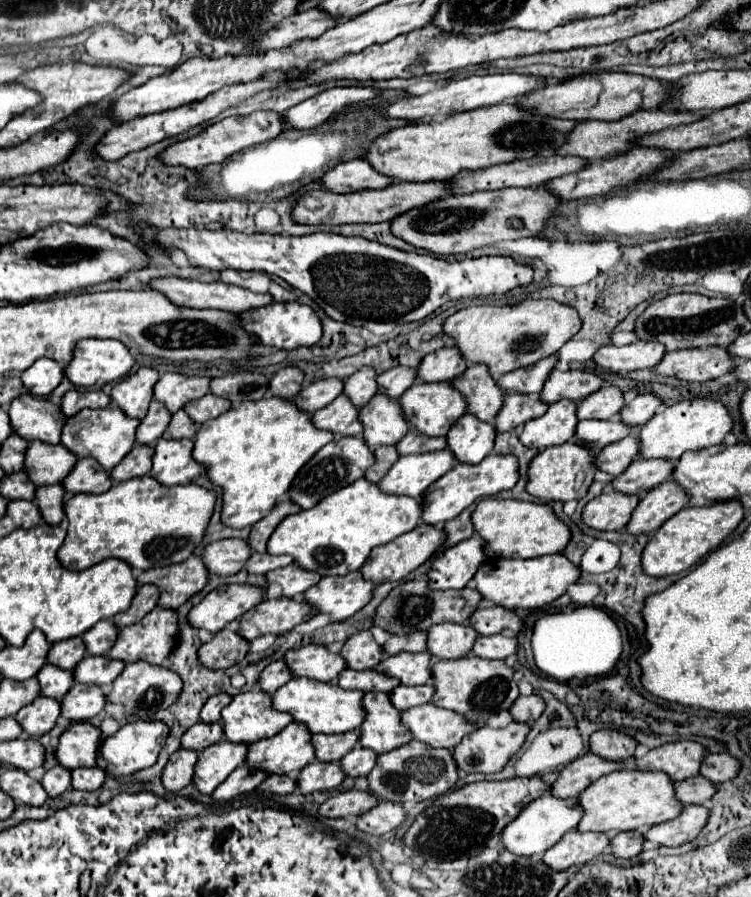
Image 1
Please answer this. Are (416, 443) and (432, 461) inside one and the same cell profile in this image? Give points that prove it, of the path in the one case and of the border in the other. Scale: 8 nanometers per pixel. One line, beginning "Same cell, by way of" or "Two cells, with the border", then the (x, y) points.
Two cells, with the border (400, 457), (408, 455), (426, 454), (427, 452), (436, 452), (448, 448)

